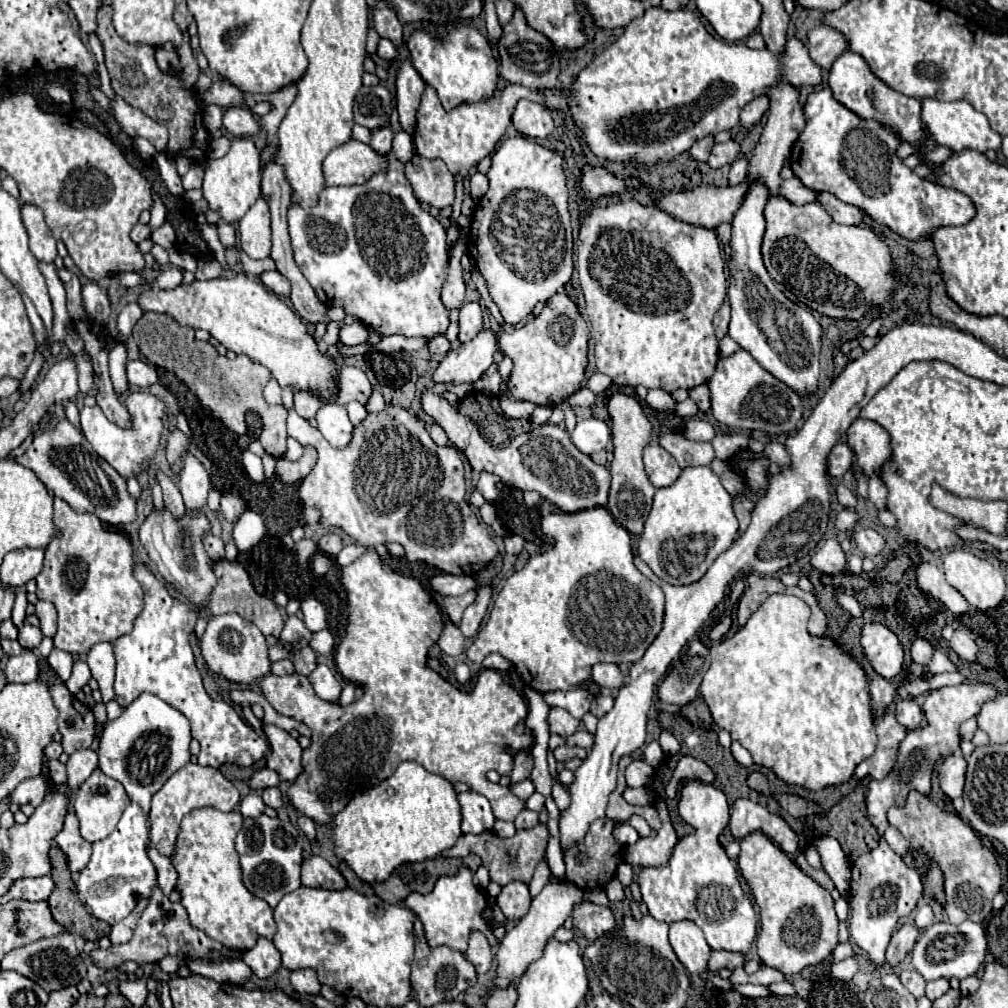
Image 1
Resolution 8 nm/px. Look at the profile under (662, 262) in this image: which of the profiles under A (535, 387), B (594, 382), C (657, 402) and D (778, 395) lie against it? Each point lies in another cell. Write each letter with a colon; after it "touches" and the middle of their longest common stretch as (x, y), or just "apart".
A: touches (587, 323)
B: touches (605, 374)
C: touches (661, 388)
D: touches (713, 371)

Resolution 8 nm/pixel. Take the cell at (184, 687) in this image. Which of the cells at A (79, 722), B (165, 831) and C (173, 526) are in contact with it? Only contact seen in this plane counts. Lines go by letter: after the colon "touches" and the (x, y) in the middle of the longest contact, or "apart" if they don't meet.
A: apart
B: touches (207, 765)
C: touches (175, 592)

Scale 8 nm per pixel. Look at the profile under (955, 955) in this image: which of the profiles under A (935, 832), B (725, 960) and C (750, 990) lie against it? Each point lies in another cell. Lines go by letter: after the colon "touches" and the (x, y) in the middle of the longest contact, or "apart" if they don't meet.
A: touches (962, 921)
B: apart
C: apart

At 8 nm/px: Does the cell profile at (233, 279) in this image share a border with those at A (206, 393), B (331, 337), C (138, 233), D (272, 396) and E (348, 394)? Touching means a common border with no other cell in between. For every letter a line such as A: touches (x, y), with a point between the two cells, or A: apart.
A: touches (173, 318)
B: touches (319, 348)
C: apart
D: touches (277, 382)
E: touches (336, 383)

